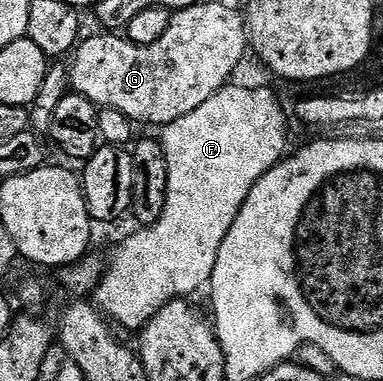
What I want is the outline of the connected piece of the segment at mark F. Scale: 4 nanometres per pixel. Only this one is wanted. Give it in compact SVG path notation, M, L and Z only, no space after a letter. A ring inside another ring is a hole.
M229 83L206 98L198 110L190 110L190 114L182 114L182 118L163 125L162 143L168 167L166 210L162 210L162 218L158 218L156 224L141 227L136 230L140 232L126 237L117 246L112 261L107 261L94 300L109 321L117 320L124 328L139 330L162 306L171 300L191 297L191 292L211 281L218 250L222 250L222 242L226 242L226 234L230 234L230 226L234 226L234 218L238 218L250 190L254 190L258 178L285 159L289 151L288 120L272 91L271 87L246 90Z

